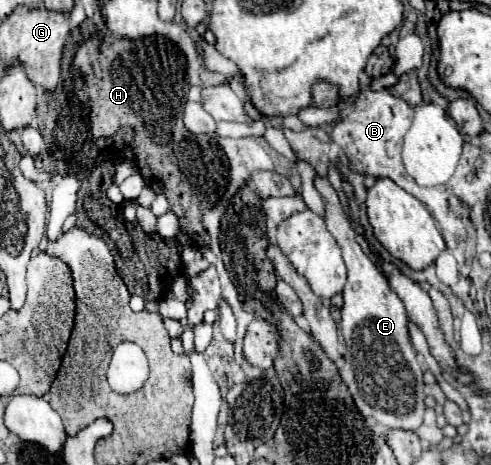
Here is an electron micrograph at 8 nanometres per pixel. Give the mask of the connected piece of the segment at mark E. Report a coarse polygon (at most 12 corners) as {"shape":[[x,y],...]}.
{"shape":[[316,173],[348,267],[338,369],[364,417],[414,431],[426,405],[406,307]]}

